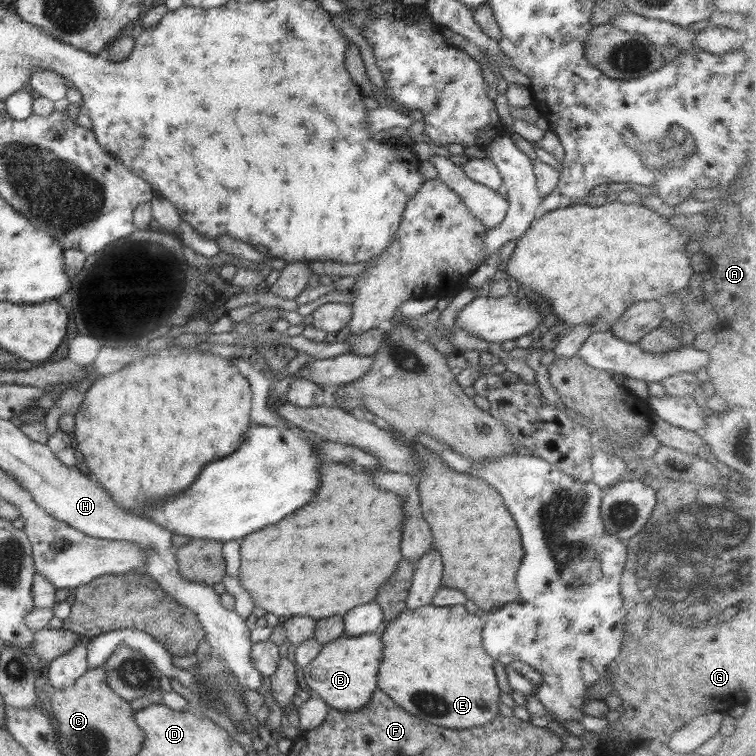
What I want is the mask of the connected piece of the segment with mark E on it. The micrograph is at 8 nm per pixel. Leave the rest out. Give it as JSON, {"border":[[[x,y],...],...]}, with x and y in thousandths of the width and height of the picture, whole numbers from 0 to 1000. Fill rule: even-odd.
{"border":[[[612,800],[602,802],[554,802],[549,807],[530,807],[519,823],[507,823],[503,835],[504,851],[507,852],[505,870],[503,872],[503,881],[499,888],[499,909],[504,913],[521,931],[530,935],[541,944],[556,950],[558,954],[566,955],[575,960],[585,960],[591,964],[618,964],[626,960],[639,960],[642,955],[647,955],[659,944],[660,917],[657,902],[655,901],[655,889],[652,889],[652,873],[642,864],[638,857],[638,829],[640,828],[640,819],[636,811],[622,812]]]}

